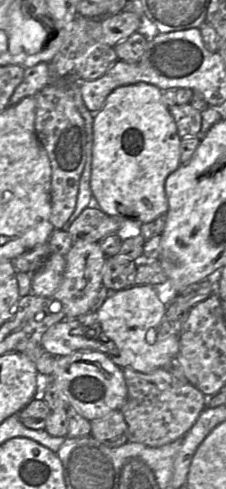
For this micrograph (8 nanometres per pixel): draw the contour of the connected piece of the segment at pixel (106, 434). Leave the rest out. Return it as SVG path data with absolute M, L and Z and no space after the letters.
M120 410L90 421L91 435L108 447L119 447L128 442L128 425Z

